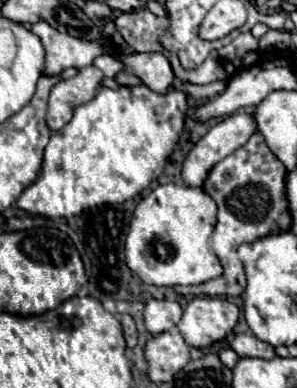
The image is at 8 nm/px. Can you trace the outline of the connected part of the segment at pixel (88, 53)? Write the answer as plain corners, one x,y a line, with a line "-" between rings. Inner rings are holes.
44,21
34,23
30,29
42,39
46,49
44,75
60,75
68,67
82,69
92,65
96,57
112,53
112,47
108,47
104,39
86,41
82,37
72,37
68,33
60,33

